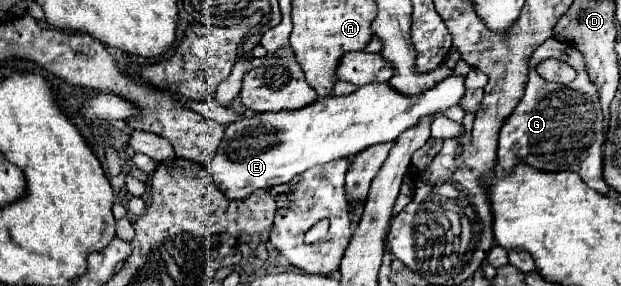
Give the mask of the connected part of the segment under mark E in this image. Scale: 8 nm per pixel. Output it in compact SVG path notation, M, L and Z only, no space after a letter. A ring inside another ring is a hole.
M449 76L421 96L403 96L389 84L367 84L349 96L317 98L311 106L293 112L247 112L225 130L225 138L209 162L211 182L229 200L243 200L259 188L291 182L305 170L337 158L349 158L361 150L395 140L403 130L417 124L421 116L443 112L465 94L463 76ZM257 134L275 134L273 142L259 142Z

